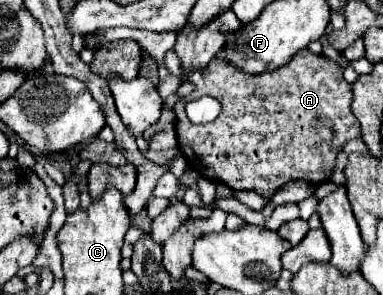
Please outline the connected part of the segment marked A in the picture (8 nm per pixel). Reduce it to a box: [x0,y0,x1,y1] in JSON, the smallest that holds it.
[173,48,361,194]

